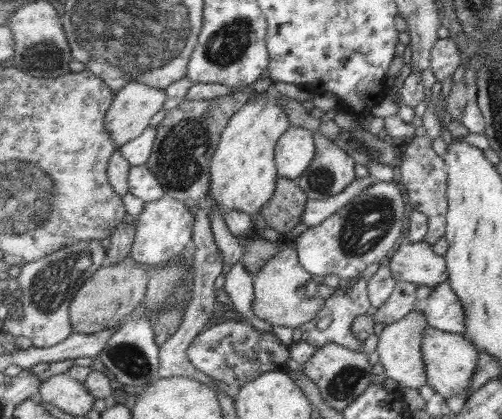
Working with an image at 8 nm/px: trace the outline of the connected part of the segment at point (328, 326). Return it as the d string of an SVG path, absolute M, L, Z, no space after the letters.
M362 275L352 280L355 283L349 283L349 280L341 281L339 286L333 289L333 293L326 299L319 313L311 321L306 321L297 328L296 333L299 339L309 342L316 348L325 344L335 343L351 350L361 351L363 349L363 341L353 335L351 326L355 316L367 314L369 307L371 307L370 299L368 298L368 283Z

